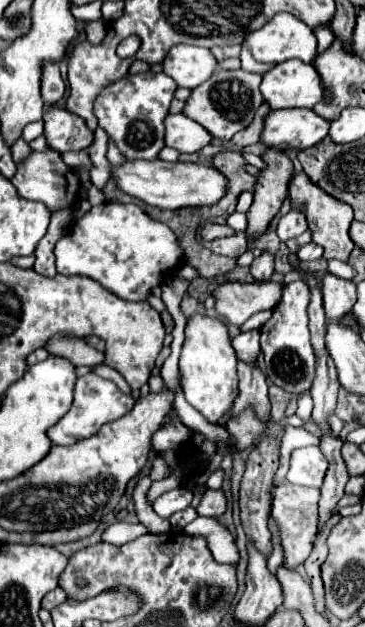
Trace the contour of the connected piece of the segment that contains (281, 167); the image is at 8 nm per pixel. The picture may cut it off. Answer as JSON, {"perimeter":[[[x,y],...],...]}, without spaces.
{"perimeter":[[[267,149],[263,159],[267,161],[267,169],[263,169],[257,177],[257,185],[253,191],[255,201],[247,211],[247,233],[251,233],[253,237],[259,237],[267,229],[269,221],[275,217],[287,195],[289,181],[293,179],[293,163],[285,153]]]}

